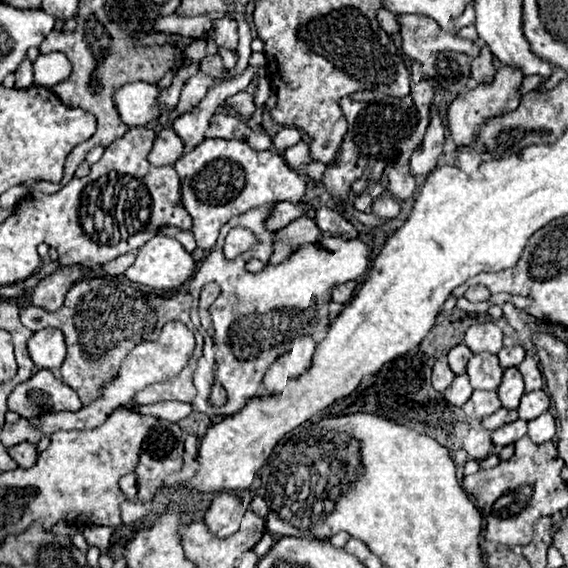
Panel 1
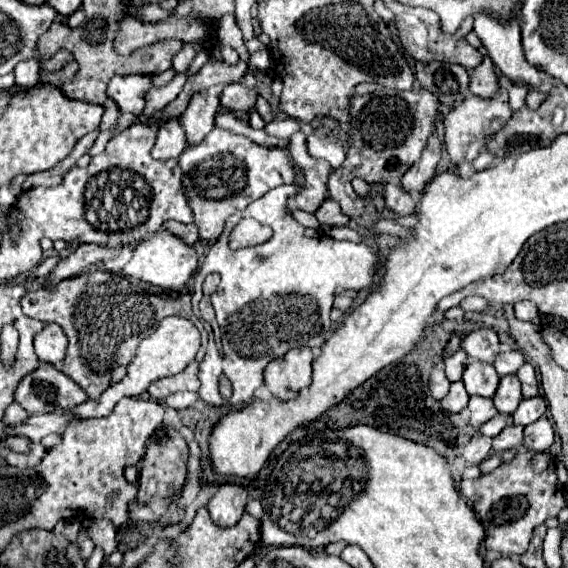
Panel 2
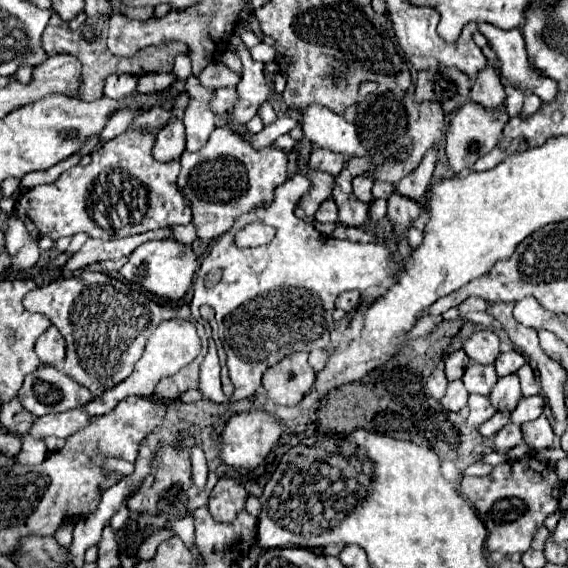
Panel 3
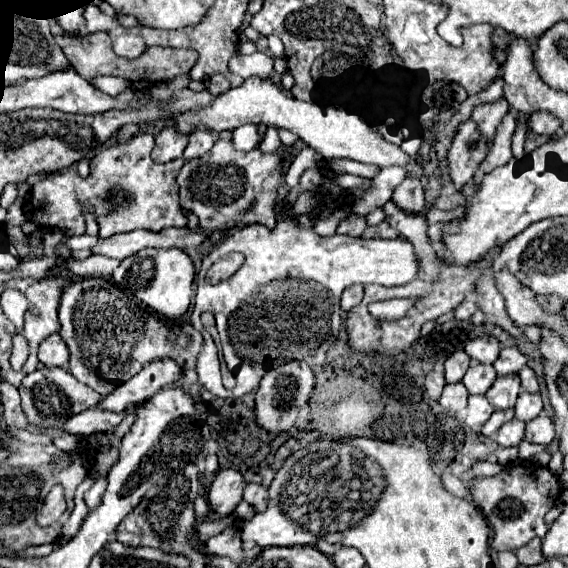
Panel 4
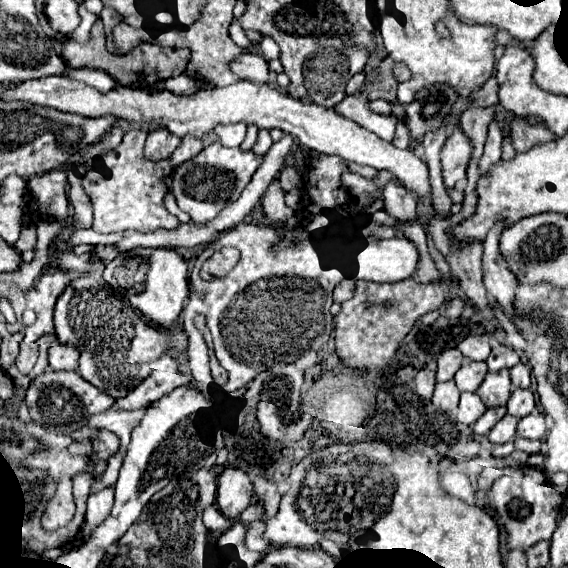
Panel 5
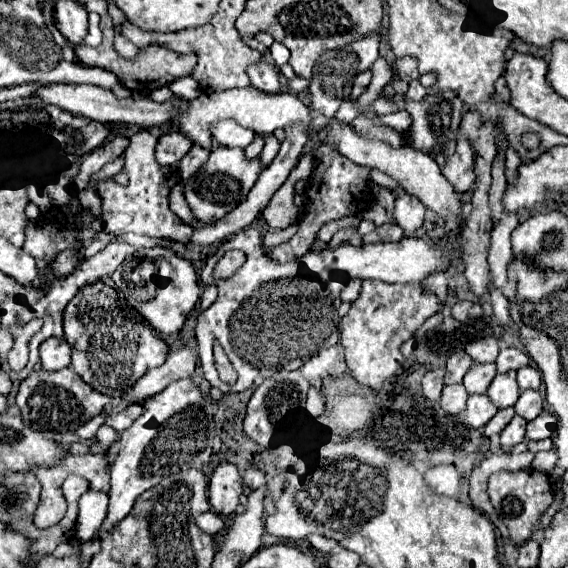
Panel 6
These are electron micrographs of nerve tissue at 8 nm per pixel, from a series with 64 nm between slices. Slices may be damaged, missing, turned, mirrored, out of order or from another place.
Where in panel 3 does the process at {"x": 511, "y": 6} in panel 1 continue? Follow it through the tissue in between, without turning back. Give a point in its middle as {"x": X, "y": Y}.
{"x": 510, "y": 46}

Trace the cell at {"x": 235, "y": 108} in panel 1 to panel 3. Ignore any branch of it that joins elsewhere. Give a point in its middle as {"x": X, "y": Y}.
{"x": 225, "y": 98}

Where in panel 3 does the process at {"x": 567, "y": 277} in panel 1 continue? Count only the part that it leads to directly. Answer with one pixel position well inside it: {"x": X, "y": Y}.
{"x": 565, "y": 266}

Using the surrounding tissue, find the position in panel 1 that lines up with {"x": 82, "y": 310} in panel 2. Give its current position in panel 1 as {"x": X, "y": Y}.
{"x": 79, "y": 317}

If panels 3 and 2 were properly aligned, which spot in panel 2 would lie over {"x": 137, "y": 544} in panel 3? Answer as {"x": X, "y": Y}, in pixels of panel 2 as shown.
{"x": 137, "y": 544}

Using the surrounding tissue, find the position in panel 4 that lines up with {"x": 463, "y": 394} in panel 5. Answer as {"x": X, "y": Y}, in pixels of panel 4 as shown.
{"x": 471, "y": 396}

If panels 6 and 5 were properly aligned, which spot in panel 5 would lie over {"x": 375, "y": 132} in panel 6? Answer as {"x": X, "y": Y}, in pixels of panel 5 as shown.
{"x": 367, "y": 130}

